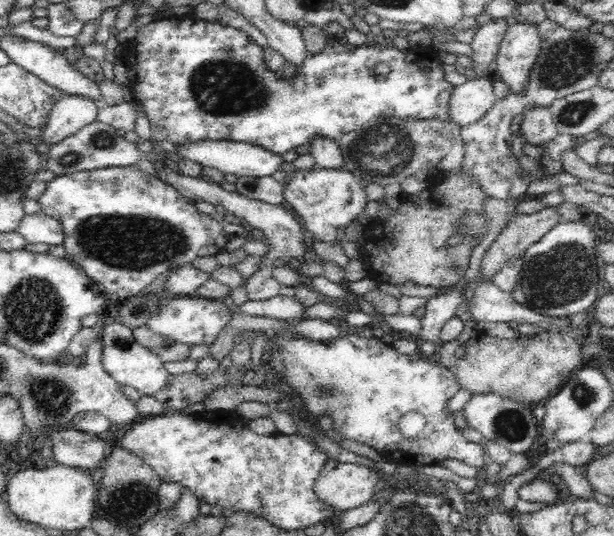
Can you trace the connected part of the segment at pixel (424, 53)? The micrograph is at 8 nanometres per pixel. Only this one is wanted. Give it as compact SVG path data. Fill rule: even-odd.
M194 16L194 18L165 18L157 21L152 21L146 25L140 25L137 35L132 40L124 45L121 55L121 60L125 63L128 72L128 82L134 92L134 96L143 105L147 118L151 123L151 138L153 141L169 140L175 145L192 143L195 141L235 141L238 143L249 143L263 147L267 151L275 154L285 154L293 148L299 148L303 144L309 144L313 140L313 136L324 136L331 140L338 141L341 136L345 136L351 130L359 130L363 126L371 124L373 121L384 117L396 116L402 119L417 119L417 120L450 120L449 116L449 99L454 91L454 85L445 79L445 71L443 71L443 62L440 60L439 53L431 48L431 46L415 48L415 50L399 50L395 46L391 48L383 48L377 42L362 46L354 46L346 41L340 41L337 38L329 38L325 48L317 54L307 53L305 62L296 70L296 73L291 77L277 74L264 62L264 50L257 45L251 37L237 28L225 26L216 22L207 22ZM378 63L390 65L391 71L388 74L376 74L373 72L373 67Z

